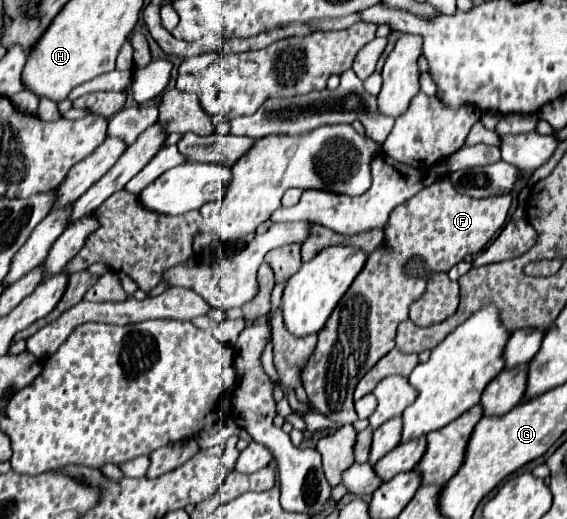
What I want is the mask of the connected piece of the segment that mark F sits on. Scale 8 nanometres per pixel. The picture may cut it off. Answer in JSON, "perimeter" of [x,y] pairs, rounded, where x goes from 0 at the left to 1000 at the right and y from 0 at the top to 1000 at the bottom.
{"perimeter":[[[788,343],[746,362],[739,374],[721,382],[714,393],[704,393],[690,416],[686,432],[679,439],[679,474],[665,478],[644,505],[633,532],[623,539],[619,555],[612,559],[612,570],[598,578],[591,601],[584,605],[584,617],[570,628],[563,640],[563,659],[545,690],[538,713],[534,713],[534,748],[552,778],[552,786],[566,798],[573,798],[580,809],[587,809],[594,821],[623,817],[630,809],[630,794],[623,782],[623,751],[630,736],[644,724],[644,717],[656,709],[686,674],[697,667],[697,636],[704,620],[721,617],[721,590],[739,578],[750,566],[750,539],[743,532],[714,532],[711,528],[711,505],[718,505],[725,493],[743,493],[760,520],[792,520],[806,505],[813,505],[824,489],[848,486],[859,466],[873,455],[873,447],[891,432],[894,408],[901,397],[901,378],[862,378],[862,382],[827,382],[817,374],[806,374]]]}

